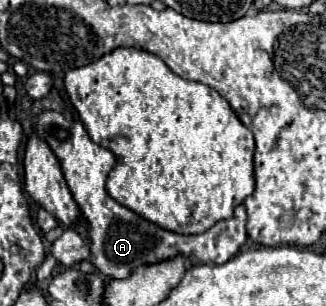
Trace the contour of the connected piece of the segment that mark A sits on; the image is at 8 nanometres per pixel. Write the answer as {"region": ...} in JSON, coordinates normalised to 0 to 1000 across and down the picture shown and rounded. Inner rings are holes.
{"region":[[[132,363],[113,389],[107,428],[150,467],[150,480],[163,487],[169,513],[187,533],[212,624],[230,663],[242,670],[248,729],[267,748],[267,768],[279,788],[279,859],[291,886],[316,899],[322,912],[334,918],[383,912],[420,873],[482,866],[482,859],[500,859],[537,840],[672,866],[672,859],[702,853],[758,788],[758,761],[752,761],[758,696],[745,670],[721,676],[721,703],[709,716],[660,729],[629,761],[555,768],[537,755],[512,755],[334,644],[322,618],[322,592],[328,592],[334,559],[353,539],[353,507],[334,487],[285,467],[261,415],[242,395],[206,395],[175,363]]]}

